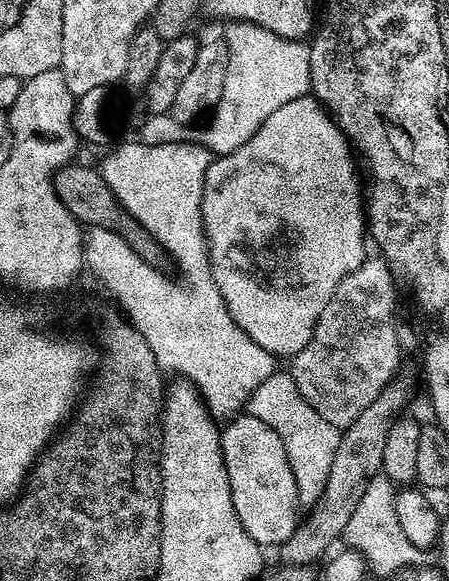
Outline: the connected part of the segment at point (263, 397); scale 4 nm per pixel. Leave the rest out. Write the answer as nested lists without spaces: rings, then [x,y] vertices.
[[[275,372],[255,388],[249,397],[247,412],[255,416],[255,420],[263,420],[279,434],[283,440],[283,448],[287,448],[287,460],[291,464],[291,472],[295,472],[295,488],[297,500],[302,507],[312,508],[321,499],[323,488],[327,484],[327,472],[331,472],[331,460],[335,460],[335,448],[339,448],[341,430],[327,424],[307,400],[295,388],[295,380],[288,372]]]

